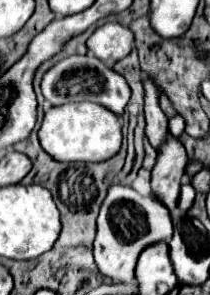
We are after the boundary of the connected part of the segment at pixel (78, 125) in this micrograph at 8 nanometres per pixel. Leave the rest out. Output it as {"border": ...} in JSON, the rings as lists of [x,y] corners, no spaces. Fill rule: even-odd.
{"border":[[[83,101],[83,103],[65,103],[59,107],[49,107],[45,111],[41,129],[39,129],[39,141],[41,147],[57,161],[105,161],[111,159],[119,147],[121,147],[121,117],[113,111],[107,111],[107,107],[99,107],[97,103]]]}

